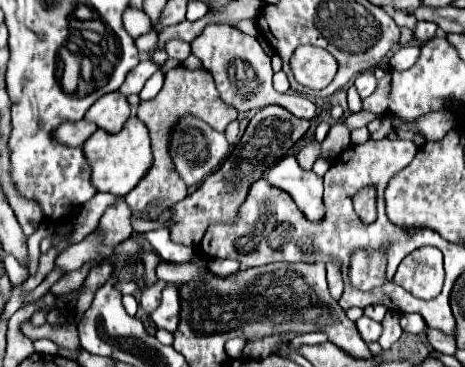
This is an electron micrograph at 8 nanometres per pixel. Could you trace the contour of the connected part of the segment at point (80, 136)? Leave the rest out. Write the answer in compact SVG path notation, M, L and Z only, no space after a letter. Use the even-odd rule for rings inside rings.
M66 121L66 123L62 123L60 127L58 127L58 131L54 133L56 135L56 139L60 141L60 143L64 143L64 145L68 145L68 147L82 147L84 143L86 143L86 139L96 131L98 127L94 125L94 123L90 123L90 121L76 121L76 123L72 123L72 121Z

